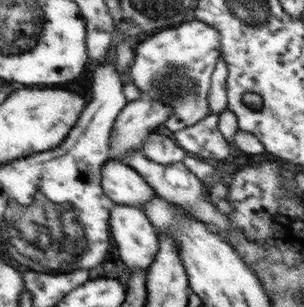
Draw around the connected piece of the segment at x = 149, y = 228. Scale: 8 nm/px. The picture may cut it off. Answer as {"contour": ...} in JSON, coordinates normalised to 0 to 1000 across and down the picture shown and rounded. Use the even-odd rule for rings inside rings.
{"contour":[[[382,664],[365,684],[362,733],[382,779],[388,834],[421,879],[480,883],[523,824],[523,765],[470,681]]]}

